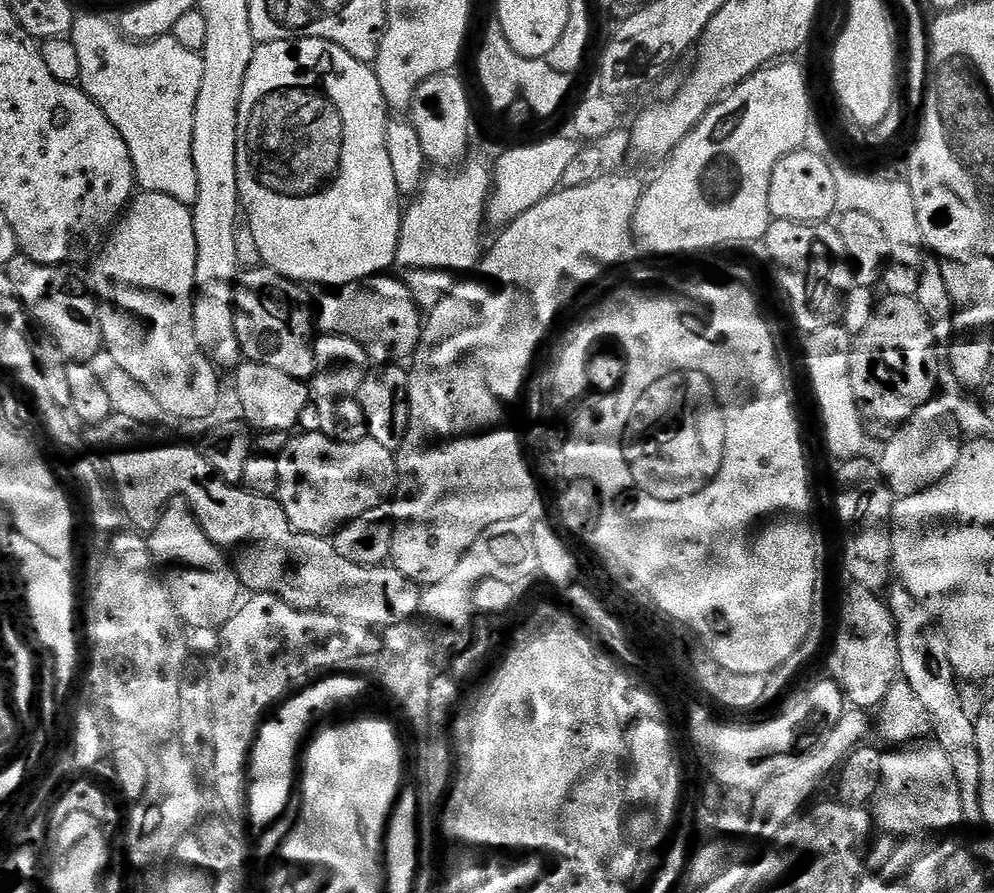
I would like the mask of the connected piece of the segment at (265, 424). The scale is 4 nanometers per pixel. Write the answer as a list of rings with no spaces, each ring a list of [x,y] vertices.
[[[253,360],[237,364],[234,375],[236,375],[236,400],[244,411],[243,419],[253,429],[260,432],[286,430],[289,433],[295,429],[295,424],[303,418],[304,411],[308,408],[310,388],[305,381],[290,378],[290,374],[274,370],[274,366],[266,366]]]

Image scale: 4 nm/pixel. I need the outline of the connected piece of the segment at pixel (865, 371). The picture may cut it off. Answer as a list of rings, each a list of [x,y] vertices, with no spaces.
[[[885,295],[877,303],[876,313],[870,318],[866,330],[855,337],[850,358],[850,382],[854,386],[854,398],[860,407],[860,415],[869,425],[892,424],[899,426],[912,419],[912,415],[929,400],[933,399],[936,388],[936,371],[940,364],[936,361],[938,345],[930,330],[926,314],[910,296]]]

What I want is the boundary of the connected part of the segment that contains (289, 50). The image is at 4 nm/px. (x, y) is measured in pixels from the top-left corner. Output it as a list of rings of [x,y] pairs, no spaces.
[[[301,38],[299,40],[275,40],[269,44],[260,44],[256,49],[254,58],[246,70],[246,82],[242,86],[242,102],[238,106],[238,194],[240,195],[240,206],[243,219],[254,230],[254,243],[258,246],[258,254],[263,267],[274,270],[280,276],[288,280],[295,280],[301,286],[308,284],[325,284],[325,289],[335,290],[343,284],[357,284],[359,280],[366,280],[369,276],[379,276],[387,273],[395,265],[396,251],[398,250],[398,238],[400,237],[400,217],[402,215],[402,197],[398,190],[398,182],[394,182],[394,166],[390,166],[390,154],[386,151],[386,126],[390,119],[388,103],[384,101],[382,86],[378,86],[378,78],[375,71],[369,65],[364,64],[358,58],[354,58],[342,46],[338,46],[329,40],[318,38]]]

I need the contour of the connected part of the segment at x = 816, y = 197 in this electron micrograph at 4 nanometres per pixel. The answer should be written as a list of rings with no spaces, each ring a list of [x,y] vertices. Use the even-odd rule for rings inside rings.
[[[801,150],[786,154],[774,166],[774,174],[770,178],[770,214],[778,220],[797,220],[799,224],[814,224],[829,219],[831,212],[837,211],[838,190],[834,186],[832,164],[819,151]]]

